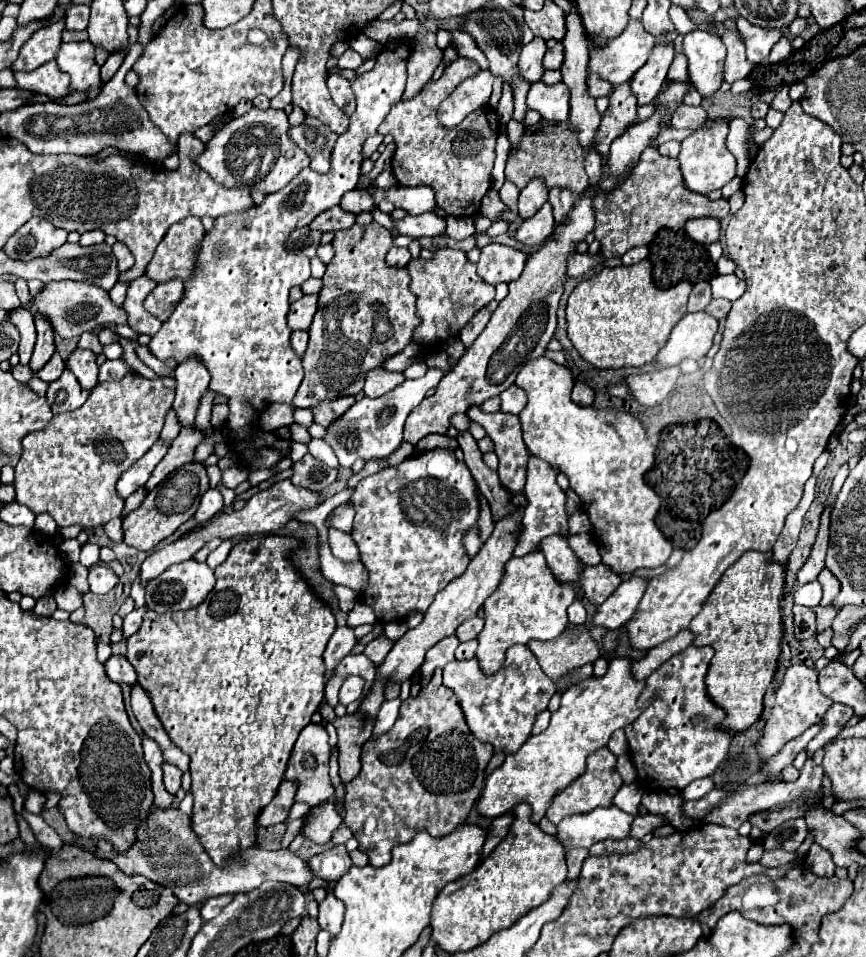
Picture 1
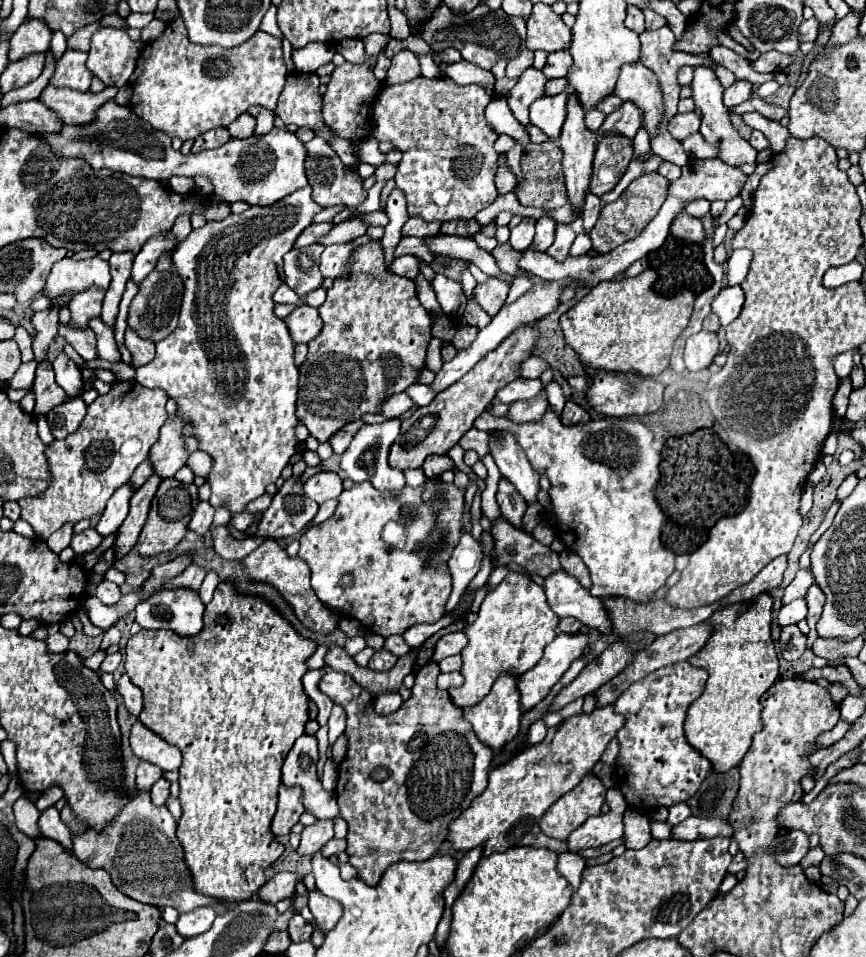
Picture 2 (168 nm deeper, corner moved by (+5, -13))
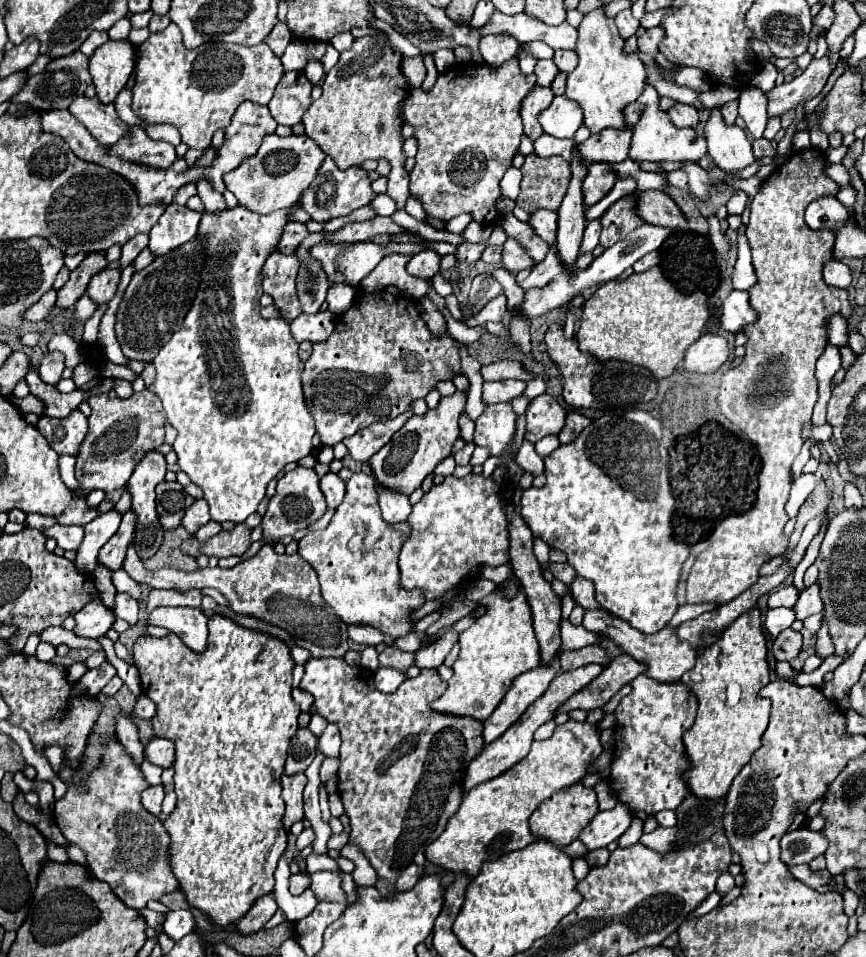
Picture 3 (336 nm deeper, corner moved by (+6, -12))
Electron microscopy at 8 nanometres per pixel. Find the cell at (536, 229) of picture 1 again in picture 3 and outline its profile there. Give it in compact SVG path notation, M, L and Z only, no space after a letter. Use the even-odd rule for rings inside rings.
M536 210L530 214L530 220L528 224L534 228L534 232L550 242L550 246L556 242L556 220L558 220L558 214L556 212L550 212L550 210Z

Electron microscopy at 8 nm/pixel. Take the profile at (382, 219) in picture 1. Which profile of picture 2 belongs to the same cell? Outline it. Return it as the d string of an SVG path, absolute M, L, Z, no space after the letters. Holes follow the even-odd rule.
M401 237L399 247L395 247L395 257L401 257L401 255L417 255L429 265L435 259L435 255L429 253L427 247L423 247L421 237Z

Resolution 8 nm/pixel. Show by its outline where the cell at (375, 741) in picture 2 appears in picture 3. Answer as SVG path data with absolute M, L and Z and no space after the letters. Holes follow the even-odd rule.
M308 658L300 688L314 696L318 714L328 722L336 722L342 736L338 788L350 816L350 844L360 846L378 872L376 888L382 896L412 890L424 872L426 846L444 832L446 822L462 802L464 770L484 748L482 722L430 712L430 702L446 690L446 682L436 670L422 670L418 678L406 678L396 692L384 694L374 686L372 672L362 666L350 666L344 658Z

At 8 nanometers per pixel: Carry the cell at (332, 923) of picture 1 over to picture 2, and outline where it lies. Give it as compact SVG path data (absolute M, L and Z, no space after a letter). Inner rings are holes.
M311 891L309 893L309 909L315 917L315 925L323 933L329 933L341 917L339 903L335 899L327 899L321 891Z

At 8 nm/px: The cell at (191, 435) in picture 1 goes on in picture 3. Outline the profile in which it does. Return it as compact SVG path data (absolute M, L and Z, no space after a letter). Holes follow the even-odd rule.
M130 510L122 516L118 532L102 546L102 550L98 554L98 564L106 566L112 572L120 570L122 568L122 558L124 558L126 548L132 542L132 538L134 538L134 514Z

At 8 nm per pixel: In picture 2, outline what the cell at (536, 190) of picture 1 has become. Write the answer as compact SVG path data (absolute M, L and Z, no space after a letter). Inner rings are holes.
M525 217L519 227L511 229L511 237L509 237L509 243L513 249L517 251L527 251L531 241L533 241L533 235L535 235L535 219L529 219Z

